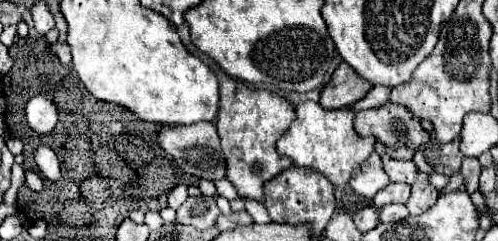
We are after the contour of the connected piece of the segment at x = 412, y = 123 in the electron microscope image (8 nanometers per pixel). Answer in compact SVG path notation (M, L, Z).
M390 101L382 107L358 111L354 125L362 137L374 135L388 147L418 149L430 139L430 135L420 127L420 119L412 117L412 113L402 105Z

